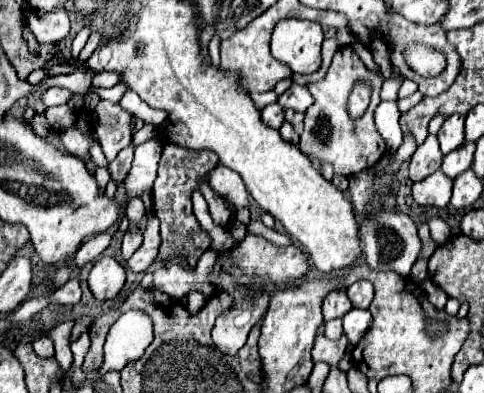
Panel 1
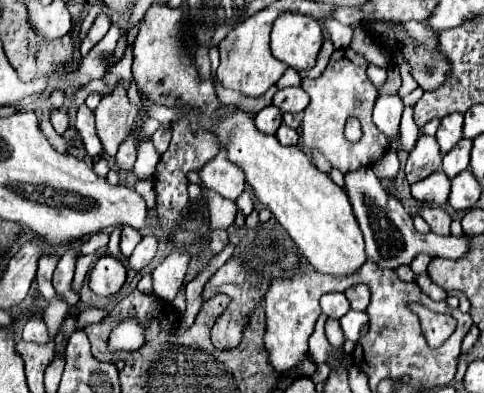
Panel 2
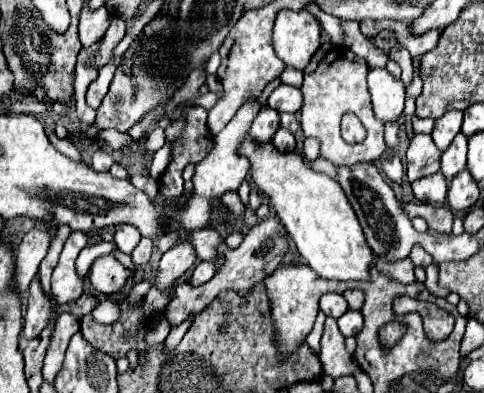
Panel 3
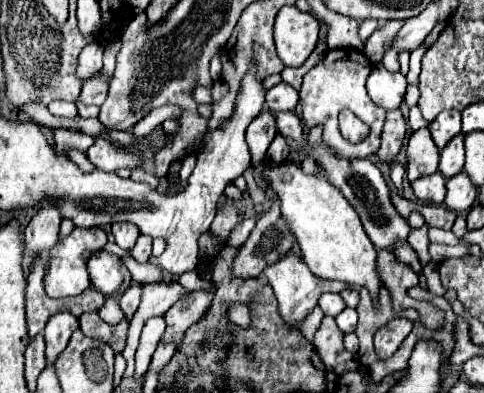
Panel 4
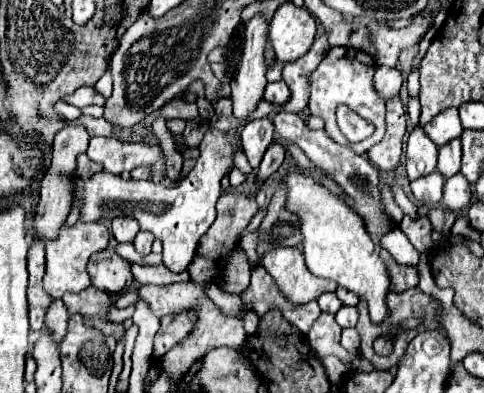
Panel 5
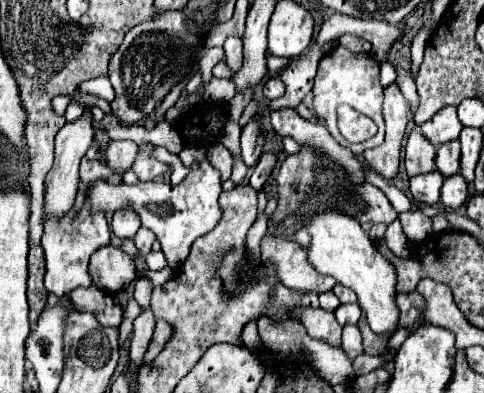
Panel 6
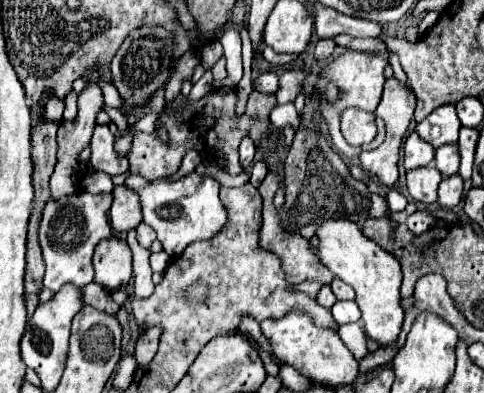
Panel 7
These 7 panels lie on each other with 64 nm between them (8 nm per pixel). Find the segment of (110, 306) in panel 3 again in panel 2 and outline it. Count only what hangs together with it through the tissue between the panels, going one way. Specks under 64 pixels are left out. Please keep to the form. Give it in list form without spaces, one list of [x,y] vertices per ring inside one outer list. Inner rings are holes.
[[[98,308],[82,310],[82,312],[78,314],[78,318],[76,318],[76,328],[78,328],[78,330],[82,330],[82,328],[86,328],[86,326],[88,326],[88,324],[92,324],[92,322],[102,320],[104,316],[106,316],[106,312],[104,312],[104,310],[98,310]]]

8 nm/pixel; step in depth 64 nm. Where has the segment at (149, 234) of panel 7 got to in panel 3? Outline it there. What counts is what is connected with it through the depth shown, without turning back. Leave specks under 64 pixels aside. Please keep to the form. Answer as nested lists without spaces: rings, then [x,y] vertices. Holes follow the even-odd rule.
[[[142,238],[140,244],[138,244],[138,246],[134,248],[134,252],[132,252],[132,264],[134,264],[134,266],[144,266],[144,264],[150,260],[152,250],[154,250],[152,238]]]

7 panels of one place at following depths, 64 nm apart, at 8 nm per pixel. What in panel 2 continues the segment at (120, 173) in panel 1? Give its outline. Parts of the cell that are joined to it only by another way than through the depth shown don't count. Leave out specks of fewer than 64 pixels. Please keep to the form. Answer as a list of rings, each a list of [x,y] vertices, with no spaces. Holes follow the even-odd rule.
[[[128,136],[128,140],[120,146],[120,152],[114,158],[114,168],[118,170],[130,170],[136,160],[136,148],[134,148],[134,136]]]

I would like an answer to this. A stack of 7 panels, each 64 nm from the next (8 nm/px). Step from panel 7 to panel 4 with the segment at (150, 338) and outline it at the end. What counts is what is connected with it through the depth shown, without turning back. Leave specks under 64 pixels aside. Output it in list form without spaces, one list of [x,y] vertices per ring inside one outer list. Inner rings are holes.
[[[196,290],[188,292],[188,296],[182,296],[166,314],[166,334],[162,340],[182,340],[186,328],[190,328],[200,314],[204,314],[212,302],[212,292],[206,290]]]

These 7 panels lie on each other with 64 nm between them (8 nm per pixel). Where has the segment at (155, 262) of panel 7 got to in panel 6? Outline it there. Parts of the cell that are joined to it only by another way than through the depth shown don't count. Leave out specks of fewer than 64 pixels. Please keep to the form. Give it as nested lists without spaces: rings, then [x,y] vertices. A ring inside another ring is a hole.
[[[151,251],[145,256],[145,262],[147,267],[154,271],[160,270],[168,265],[162,251]]]

